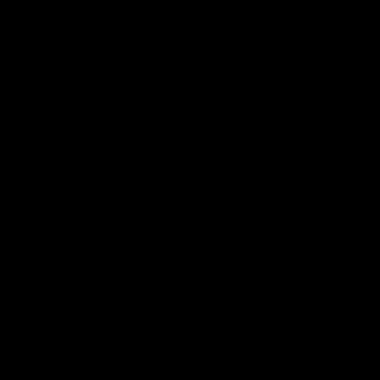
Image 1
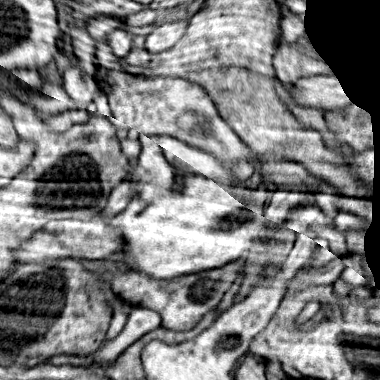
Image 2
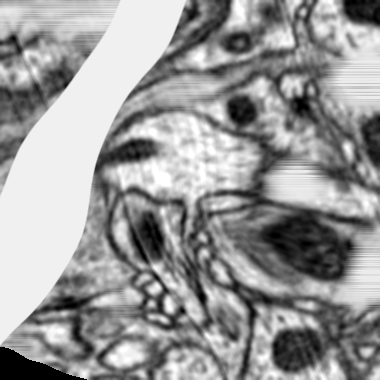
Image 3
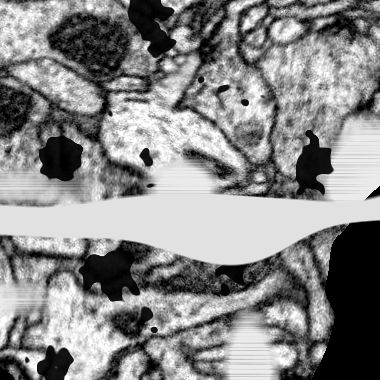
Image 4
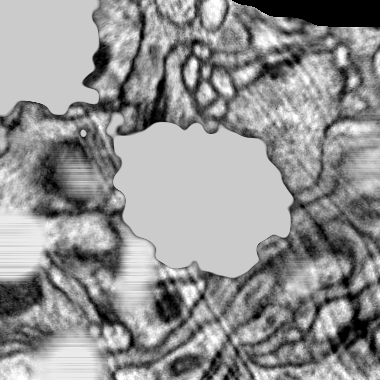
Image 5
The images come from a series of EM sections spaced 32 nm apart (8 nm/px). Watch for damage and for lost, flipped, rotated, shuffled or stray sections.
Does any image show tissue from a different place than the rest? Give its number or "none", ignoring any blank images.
none

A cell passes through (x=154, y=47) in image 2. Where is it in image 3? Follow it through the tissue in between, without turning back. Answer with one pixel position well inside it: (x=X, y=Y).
(x=133, y=295)

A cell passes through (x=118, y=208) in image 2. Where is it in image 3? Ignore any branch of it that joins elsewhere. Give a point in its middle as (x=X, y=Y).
(x=212, y=203)

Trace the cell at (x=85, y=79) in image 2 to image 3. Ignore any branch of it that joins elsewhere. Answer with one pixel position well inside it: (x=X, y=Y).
(x=219, y=273)

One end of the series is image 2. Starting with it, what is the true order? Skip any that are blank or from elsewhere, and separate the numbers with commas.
2, 4, 5, 3

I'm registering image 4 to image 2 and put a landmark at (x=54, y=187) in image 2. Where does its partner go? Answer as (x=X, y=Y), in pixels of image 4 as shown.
(x=76, y=34)

